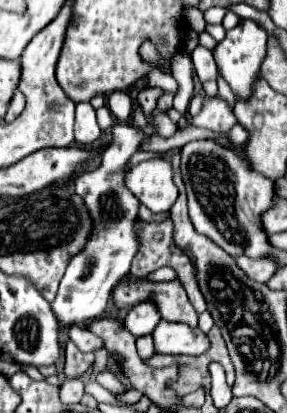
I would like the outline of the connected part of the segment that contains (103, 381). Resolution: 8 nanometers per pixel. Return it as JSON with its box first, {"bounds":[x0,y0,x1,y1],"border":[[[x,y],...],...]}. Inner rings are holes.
{"bounds":[97,371,125,393],"border":[[[109,371],[99,373],[99,375],[97,375],[97,383],[103,385],[105,389],[109,389],[111,393],[121,393],[121,391],[125,391],[123,385],[119,385],[119,381],[117,381],[117,379],[113,377],[113,373],[109,373]]]}

